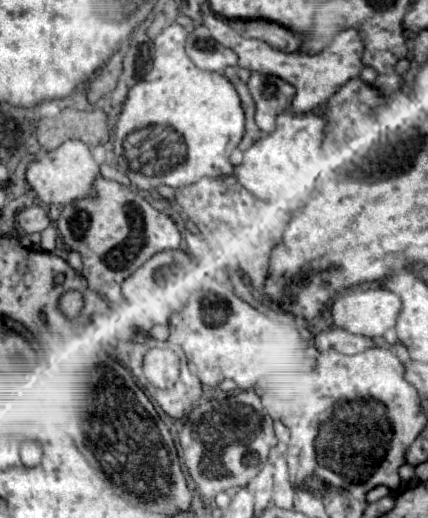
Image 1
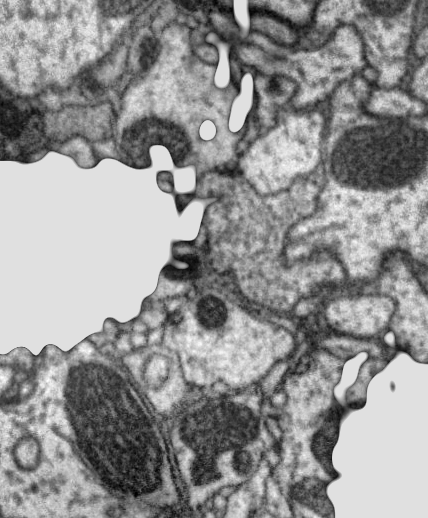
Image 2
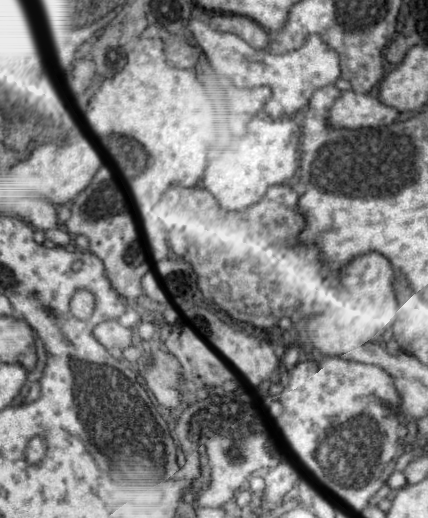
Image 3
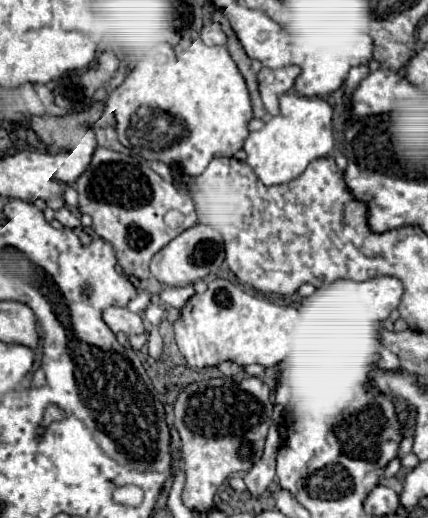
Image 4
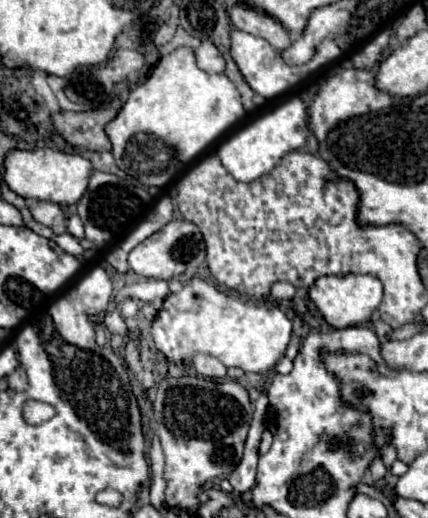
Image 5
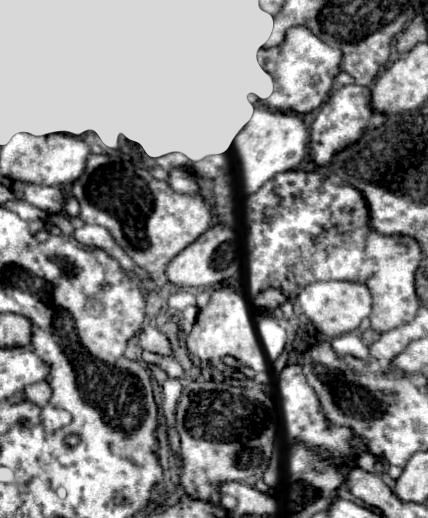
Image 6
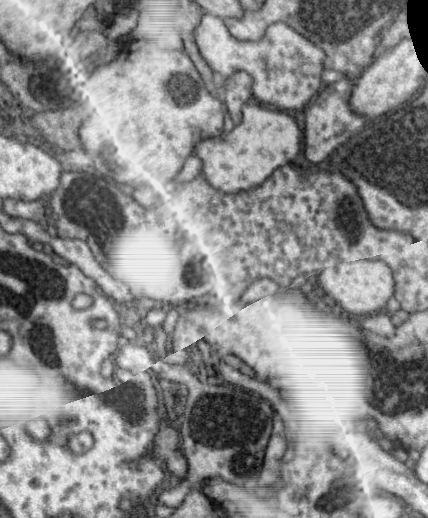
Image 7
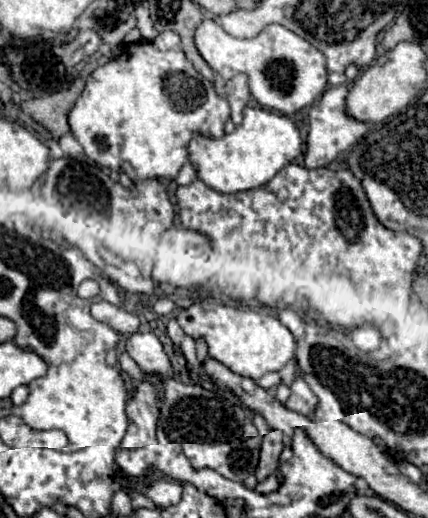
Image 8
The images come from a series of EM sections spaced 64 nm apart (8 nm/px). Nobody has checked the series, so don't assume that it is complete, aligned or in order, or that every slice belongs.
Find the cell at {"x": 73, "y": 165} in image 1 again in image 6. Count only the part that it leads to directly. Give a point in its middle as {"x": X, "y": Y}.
{"x": 35, "y": 157}

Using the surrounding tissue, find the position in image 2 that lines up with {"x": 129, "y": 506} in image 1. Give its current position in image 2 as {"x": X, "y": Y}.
{"x": 124, "y": 510}

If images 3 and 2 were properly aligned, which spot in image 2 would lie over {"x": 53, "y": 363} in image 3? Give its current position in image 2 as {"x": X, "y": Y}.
{"x": 45, "y": 360}

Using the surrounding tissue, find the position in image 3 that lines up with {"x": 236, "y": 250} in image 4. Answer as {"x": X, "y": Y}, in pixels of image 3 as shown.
{"x": 211, "y": 280}

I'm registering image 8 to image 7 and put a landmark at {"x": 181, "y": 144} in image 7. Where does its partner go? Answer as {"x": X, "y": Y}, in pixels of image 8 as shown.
{"x": 184, "y": 147}

